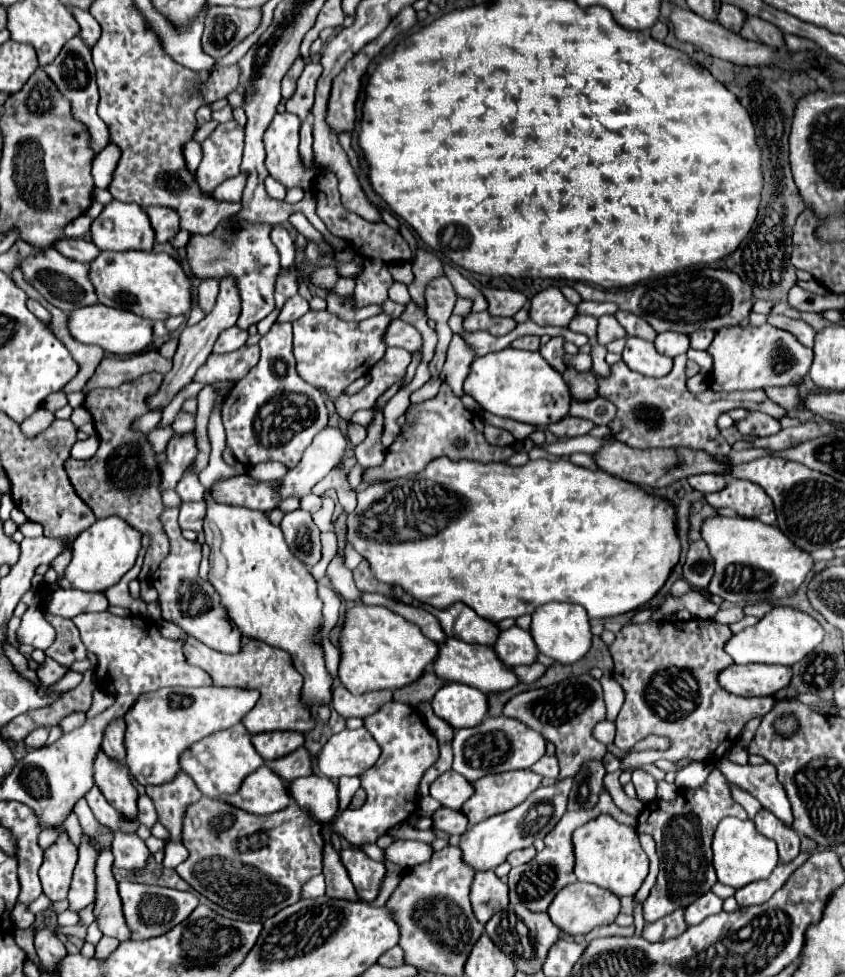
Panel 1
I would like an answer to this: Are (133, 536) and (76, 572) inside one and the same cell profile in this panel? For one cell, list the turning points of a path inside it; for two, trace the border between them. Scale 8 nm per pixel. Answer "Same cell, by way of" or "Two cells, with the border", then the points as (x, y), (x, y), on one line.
Same cell, by way of (134, 543), (86, 558)

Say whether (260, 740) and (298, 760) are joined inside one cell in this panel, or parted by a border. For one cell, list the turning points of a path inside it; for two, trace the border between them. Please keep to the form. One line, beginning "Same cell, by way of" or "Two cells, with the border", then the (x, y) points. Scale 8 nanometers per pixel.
Two cells, with the border (264, 762), (272, 761), (273, 759), (278, 759), (279, 757), (284, 757), (285, 755), (288, 755), (289, 753), (296, 751), (300, 746), (302, 746)

